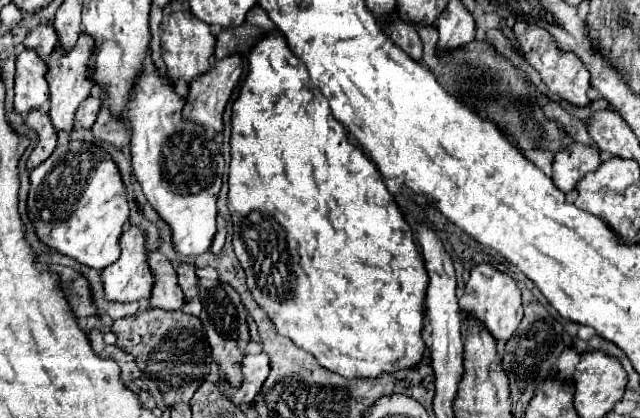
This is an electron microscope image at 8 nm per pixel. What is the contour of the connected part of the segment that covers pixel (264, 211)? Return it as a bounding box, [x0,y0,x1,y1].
[228,30,428,378]

